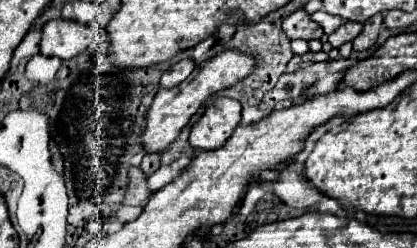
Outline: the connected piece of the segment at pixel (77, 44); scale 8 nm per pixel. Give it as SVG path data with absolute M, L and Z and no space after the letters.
M64 18L50 20L42 28L40 52L44 56L56 56L62 60L70 60L84 52L94 42L92 28L84 28L78 22L70 22Z

